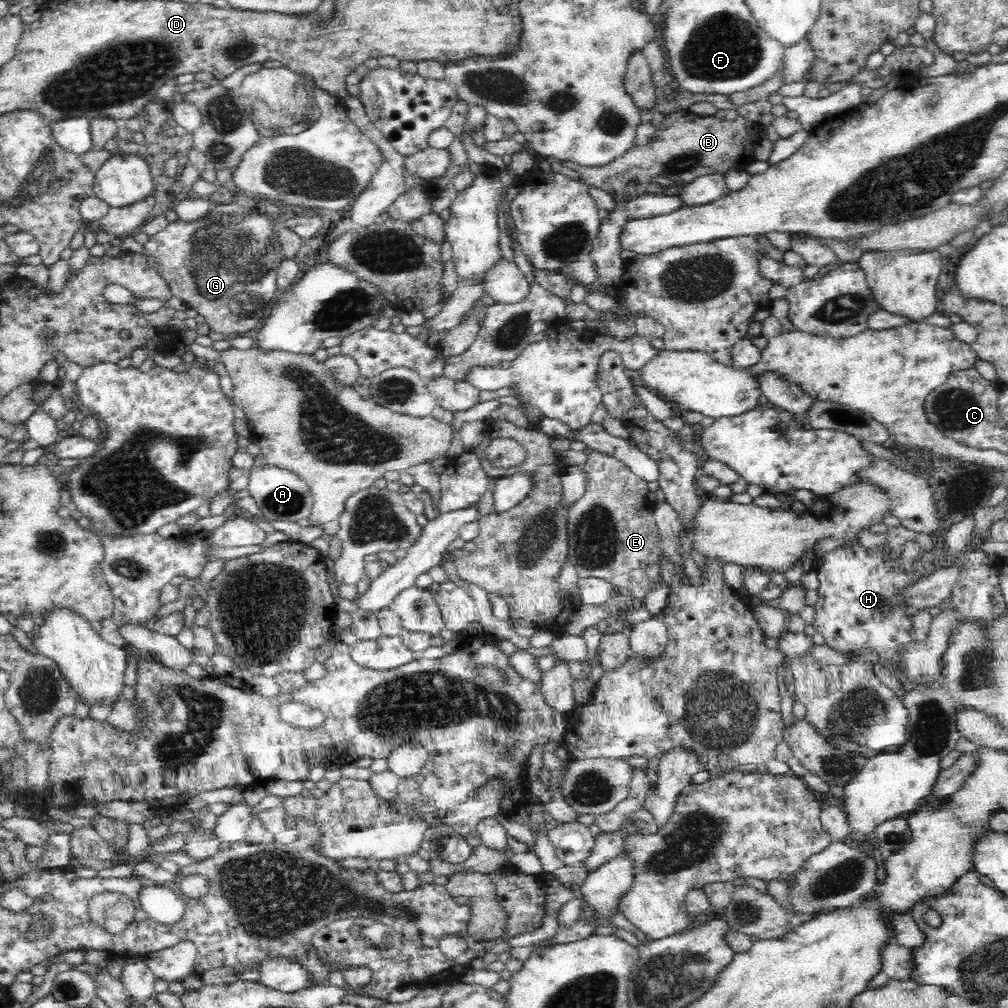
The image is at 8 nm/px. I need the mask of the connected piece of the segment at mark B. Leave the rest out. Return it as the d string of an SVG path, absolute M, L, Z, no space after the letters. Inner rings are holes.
M719 109L711 116L698 115L690 110L673 112L665 115L664 120L658 124L655 136L650 144L646 144L646 146L634 146L626 154L620 156L620 159L614 160L604 166L589 167L576 164L576 162L569 165L574 172L579 172L580 180L584 180L590 186L606 190L612 196L615 203L621 200L623 204L627 205L630 200L636 200L638 196L649 194L678 196L684 186L692 184L700 176L708 176L708 174L714 173L723 174L729 168L745 170L755 160L753 153L758 142L761 140L763 129L764 126L762 124L756 122L756 120L746 120L746 118L738 114L736 109ZM658 176L668 177L670 185L660 186L652 182L652 178Z

